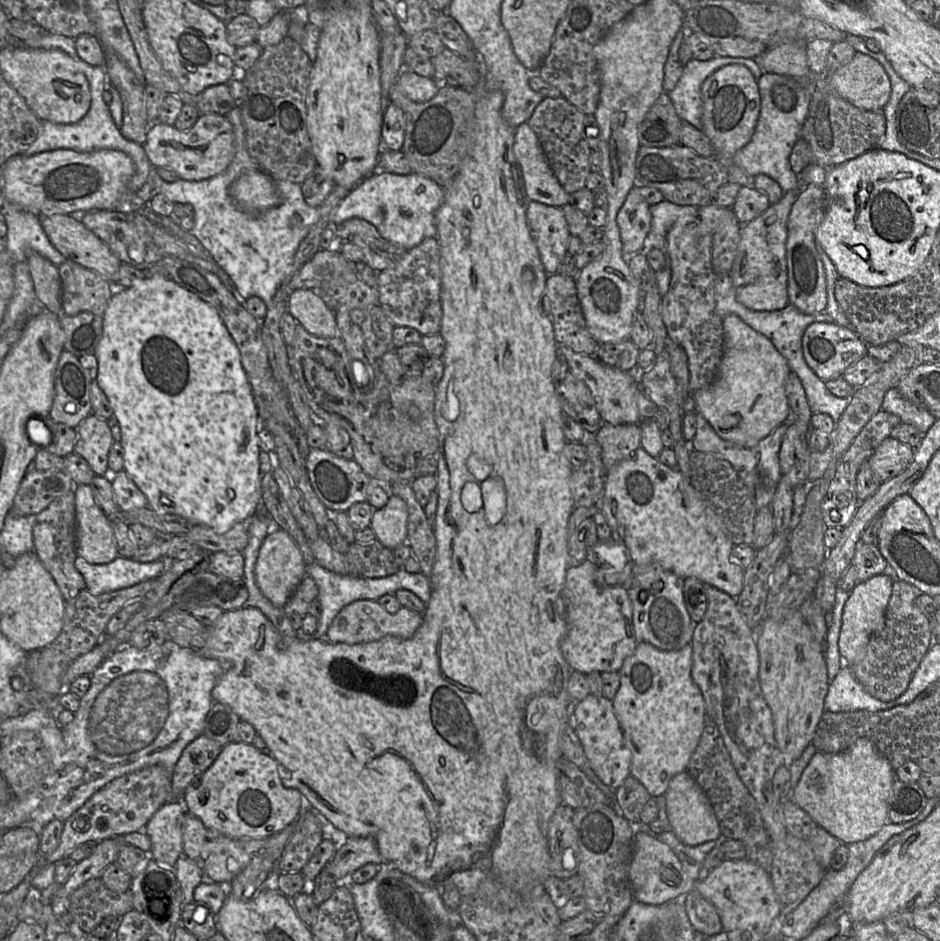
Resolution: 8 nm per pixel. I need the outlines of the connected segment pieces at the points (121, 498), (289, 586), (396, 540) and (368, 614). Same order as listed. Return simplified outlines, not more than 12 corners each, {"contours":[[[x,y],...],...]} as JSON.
{"contours":[[[124,470],[110,475],[121,514],[149,506]],[[274,527],[262,543],[255,580],[283,608],[306,576],[296,542]],[[391,494],[370,527],[391,550],[406,544],[408,508]],[[355,601],[325,639],[348,645],[386,636],[409,639],[422,614],[391,614],[376,601]]]}

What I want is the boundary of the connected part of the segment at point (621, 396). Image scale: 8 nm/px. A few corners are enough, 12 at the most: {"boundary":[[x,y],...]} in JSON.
{"boundary":[[559,347],[603,423],[640,424],[641,369]]}

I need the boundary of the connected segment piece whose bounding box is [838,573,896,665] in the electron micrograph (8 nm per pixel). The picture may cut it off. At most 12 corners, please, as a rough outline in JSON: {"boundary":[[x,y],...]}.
{"boundary":[[896,578],[858,582],[842,614],[839,652],[845,665],[863,658],[884,627]]}

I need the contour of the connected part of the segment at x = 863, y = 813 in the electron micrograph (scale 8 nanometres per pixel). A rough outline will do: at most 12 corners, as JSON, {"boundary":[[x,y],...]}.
{"boundary":[[871,740],[817,751],[790,800],[849,844],[889,822],[895,771]]}

